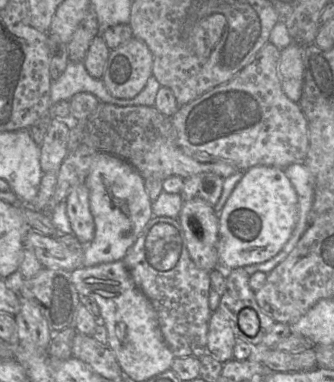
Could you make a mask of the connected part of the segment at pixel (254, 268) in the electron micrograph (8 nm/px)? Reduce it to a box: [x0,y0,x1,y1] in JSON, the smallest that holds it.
[242,163,315,275]

